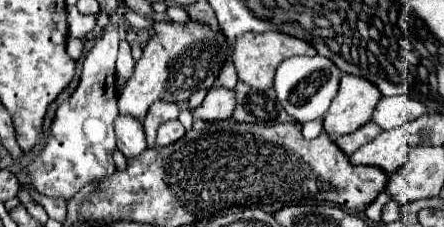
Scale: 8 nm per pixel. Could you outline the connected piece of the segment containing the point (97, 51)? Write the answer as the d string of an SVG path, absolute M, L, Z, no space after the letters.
M108 24L102 36L96 38L92 50L86 54L78 88L56 110L56 118L52 122L44 150L26 168L34 188L44 196L64 196L66 200L70 200L88 182L96 182L104 176L114 174L116 170L112 160L112 152L116 148L112 122L118 116L114 90L118 42L118 26Z

